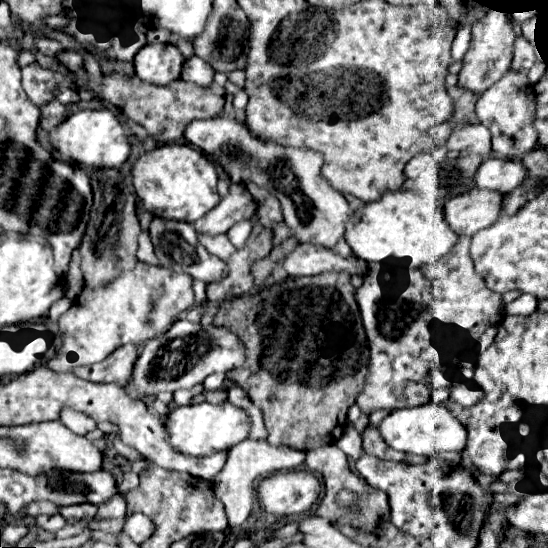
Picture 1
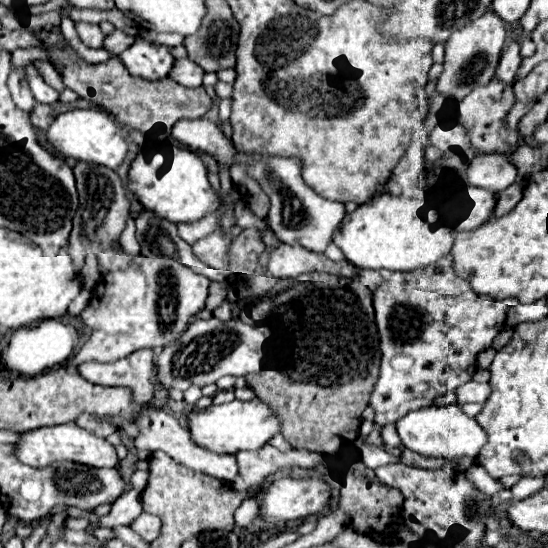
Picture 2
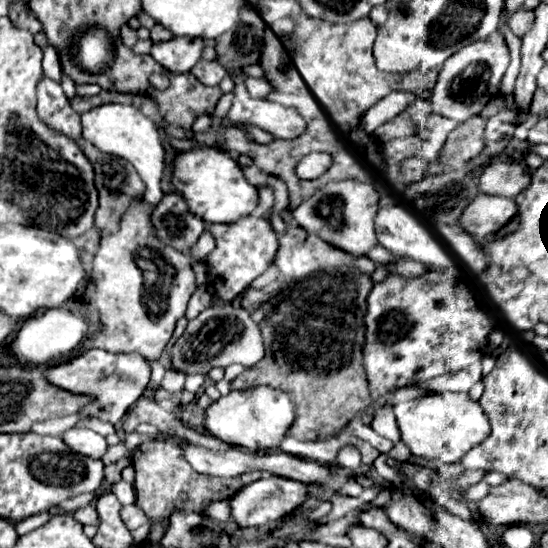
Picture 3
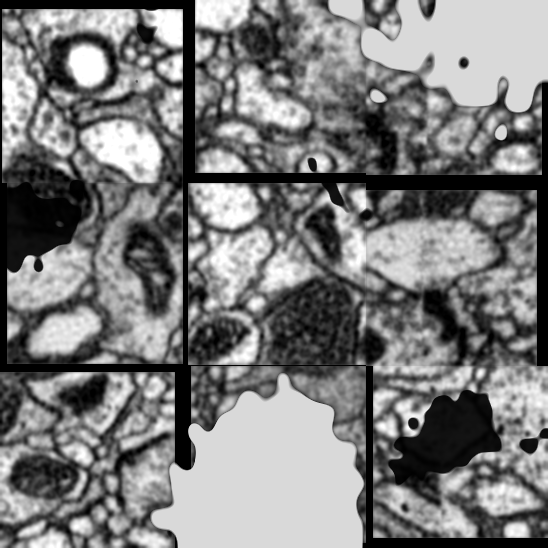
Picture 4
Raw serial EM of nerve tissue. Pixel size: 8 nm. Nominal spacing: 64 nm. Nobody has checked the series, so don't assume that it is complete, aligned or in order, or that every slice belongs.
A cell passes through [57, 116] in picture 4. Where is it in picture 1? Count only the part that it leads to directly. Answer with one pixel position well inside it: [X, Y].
[39, 85]

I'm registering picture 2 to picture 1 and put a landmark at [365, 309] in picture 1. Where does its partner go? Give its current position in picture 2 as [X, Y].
[379, 310]

